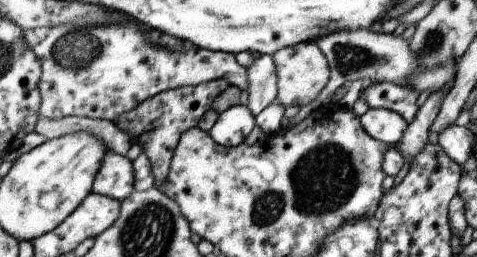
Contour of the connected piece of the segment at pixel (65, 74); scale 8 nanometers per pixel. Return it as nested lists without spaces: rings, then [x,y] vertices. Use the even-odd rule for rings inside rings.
[[[132,18],[112,22],[112,26],[102,27],[98,24],[78,23],[60,24],[59,26],[37,27],[22,30],[22,40],[34,54],[34,58],[41,64],[40,77],[36,88],[40,96],[38,114],[47,119],[60,119],[65,116],[78,118],[112,118],[130,112],[140,102],[158,94],[159,92],[182,88],[182,86],[198,85],[201,83],[226,80],[229,85],[246,91],[246,80],[243,77],[243,67],[238,66],[234,55],[221,51],[196,49],[195,47],[183,47],[180,52],[162,48],[158,44],[152,44],[146,38],[146,32],[142,28],[134,26]]]

